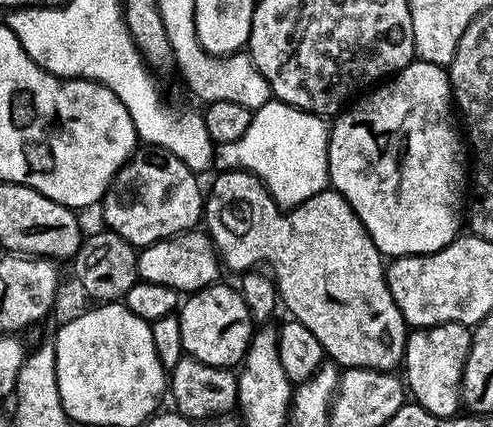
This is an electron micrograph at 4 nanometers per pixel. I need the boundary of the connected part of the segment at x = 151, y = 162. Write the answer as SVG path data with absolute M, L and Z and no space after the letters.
M161 149L147 150L147 155L135 154L130 162L124 164L101 204L102 219L109 230L116 232L124 241L131 243L135 249L149 247L151 243L159 243L162 239L170 239L199 226L204 215L204 191L198 188L199 176L184 165L174 155Z

